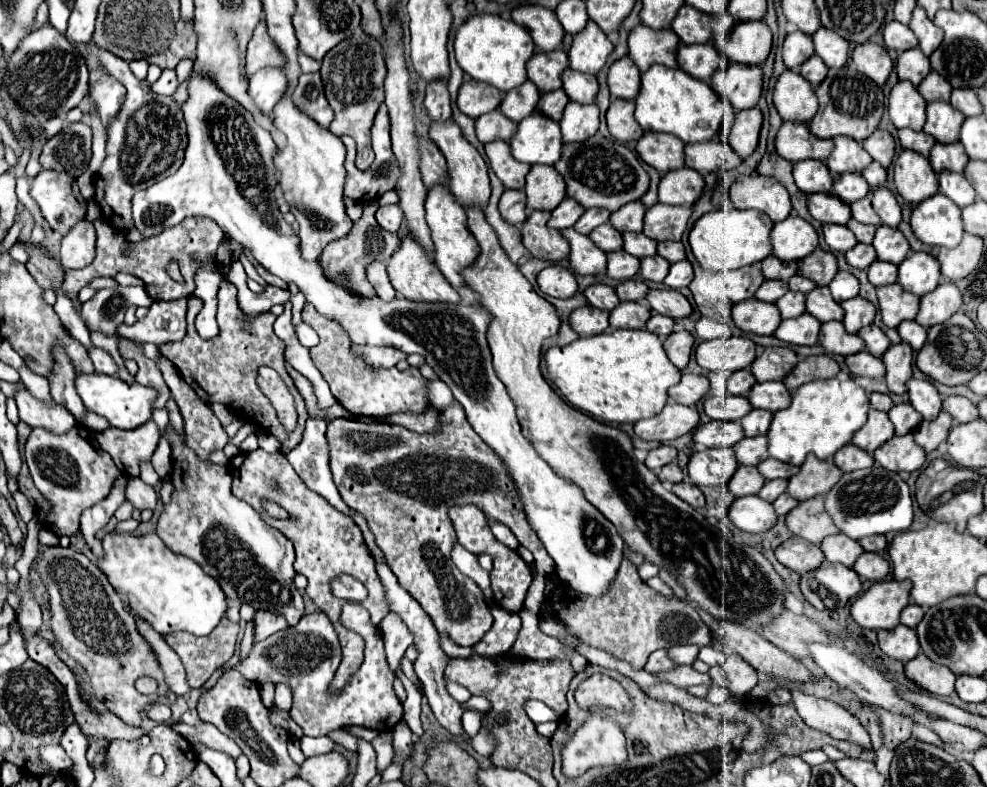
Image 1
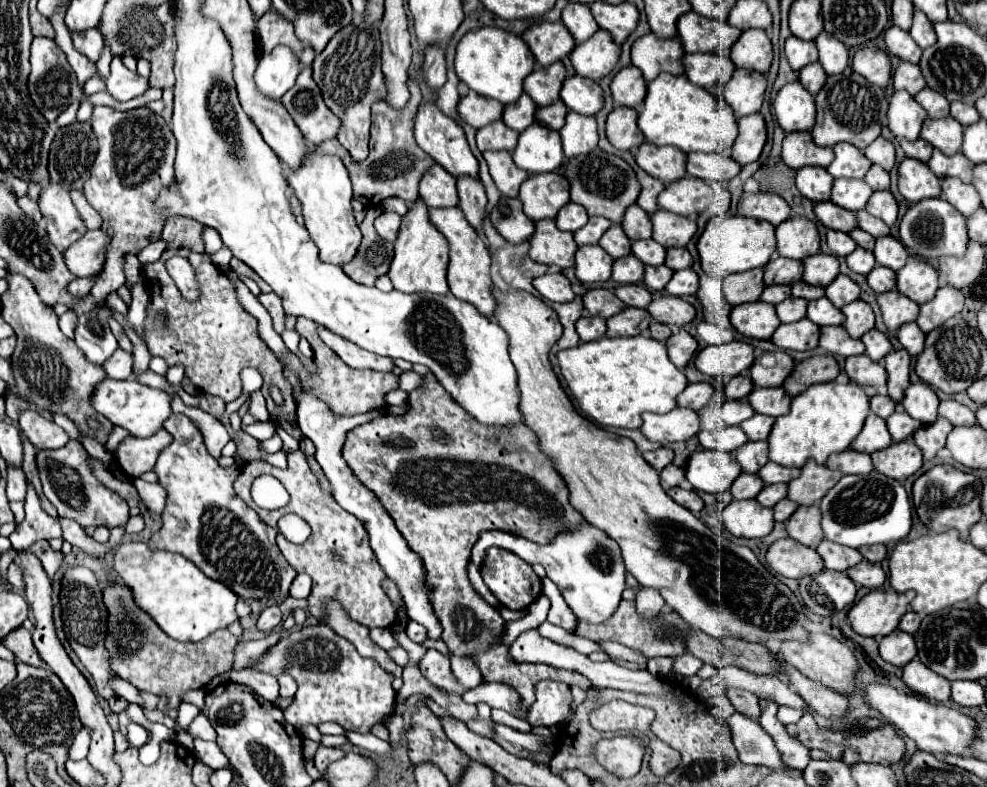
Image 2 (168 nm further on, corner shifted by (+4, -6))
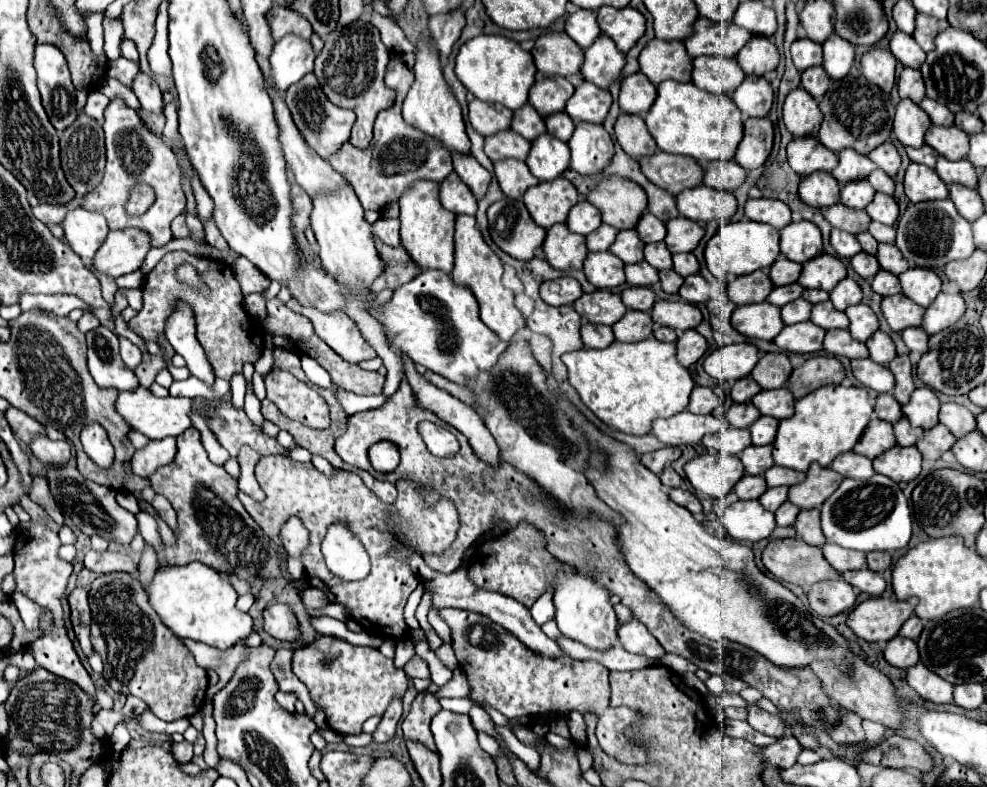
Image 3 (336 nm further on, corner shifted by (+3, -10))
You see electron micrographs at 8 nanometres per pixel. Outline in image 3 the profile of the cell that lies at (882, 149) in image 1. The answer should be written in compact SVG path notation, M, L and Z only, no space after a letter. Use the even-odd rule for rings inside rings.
M884 142L884 144L880 144L878 148L874 148L870 154L868 154L868 158L878 166L878 168L882 168L888 176L896 176L896 172L898 172L898 168L900 168L900 154L898 154L898 150L894 148L894 144L892 142Z

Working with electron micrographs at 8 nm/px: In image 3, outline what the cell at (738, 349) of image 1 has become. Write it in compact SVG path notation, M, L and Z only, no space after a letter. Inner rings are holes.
M730 344L714 350L704 360L704 370L718 380L740 380L748 376L758 362L758 348L754 344Z

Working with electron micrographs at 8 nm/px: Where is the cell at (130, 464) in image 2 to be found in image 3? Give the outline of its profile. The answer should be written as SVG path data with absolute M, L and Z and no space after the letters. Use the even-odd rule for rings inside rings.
M176 438L150 440L142 450L136 450L132 456L132 472L136 476L148 478L158 466L170 464L176 454Z

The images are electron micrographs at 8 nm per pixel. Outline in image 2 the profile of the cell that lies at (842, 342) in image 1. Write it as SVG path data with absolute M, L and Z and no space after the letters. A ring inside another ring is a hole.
M823 326L821 328L821 340L819 346L827 354L839 354L839 356L857 356L865 352L865 346L861 340L851 338L843 326Z

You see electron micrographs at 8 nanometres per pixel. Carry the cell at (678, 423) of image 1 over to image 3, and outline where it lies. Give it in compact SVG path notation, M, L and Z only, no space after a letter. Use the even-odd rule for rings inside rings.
M680 412L676 416L670 416L670 418L656 418L652 422L652 434L666 446L688 446L688 444L696 444L702 440L702 436L706 434L714 434L714 432L720 432L722 428L726 428L728 422L726 420L718 420L716 416L708 414L708 416L698 416L698 414L692 414L692 412Z

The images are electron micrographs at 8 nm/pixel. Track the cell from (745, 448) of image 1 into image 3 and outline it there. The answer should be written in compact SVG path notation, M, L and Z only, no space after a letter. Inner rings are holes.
M748 446L740 454L746 474L764 474L772 464L772 446Z

